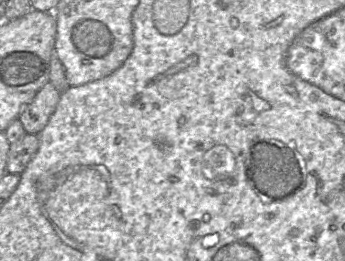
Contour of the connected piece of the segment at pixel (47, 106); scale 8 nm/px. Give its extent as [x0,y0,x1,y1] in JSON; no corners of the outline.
[18,81,61,135]

